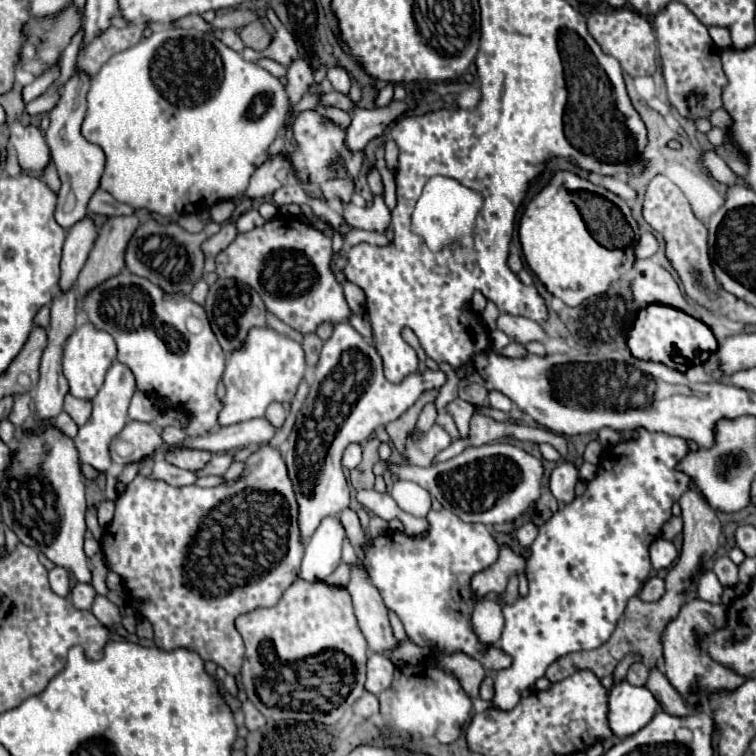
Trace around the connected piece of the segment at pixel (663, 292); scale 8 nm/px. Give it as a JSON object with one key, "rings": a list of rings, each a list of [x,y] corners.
{"rings":[[[649,259],[635,261],[633,273],[635,277],[631,281],[631,291],[633,291],[633,301],[637,307],[633,312],[643,309],[647,303],[663,303],[693,315],[693,307],[683,297],[671,273],[667,273],[661,265]]]}

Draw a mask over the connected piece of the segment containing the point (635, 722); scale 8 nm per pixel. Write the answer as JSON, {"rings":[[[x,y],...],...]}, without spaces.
{"rings":[[[629,681],[615,683],[609,693],[609,727],[623,739],[645,727],[657,709],[659,703],[647,687],[635,687]]]}

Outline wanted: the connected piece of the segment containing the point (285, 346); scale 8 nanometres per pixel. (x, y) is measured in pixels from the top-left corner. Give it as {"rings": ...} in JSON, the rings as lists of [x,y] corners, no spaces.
{"rings":[[[269,327],[251,329],[247,335],[247,343],[243,345],[243,349],[235,351],[229,357],[223,373],[225,397],[221,399],[221,411],[217,419],[219,427],[263,417],[271,401],[291,403],[303,379],[303,373],[305,373],[305,355],[299,343],[285,339],[283,335],[279,335]]]}

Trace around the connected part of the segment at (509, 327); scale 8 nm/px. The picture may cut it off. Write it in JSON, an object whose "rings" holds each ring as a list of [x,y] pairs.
{"rings":[[[501,313],[497,317],[497,327],[507,333],[511,339],[515,339],[517,343],[529,343],[529,341],[541,341],[545,339],[545,331],[541,329],[539,323],[525,319],[525,317],[517,317],[517,315],[509,315],[509,313]]]}

